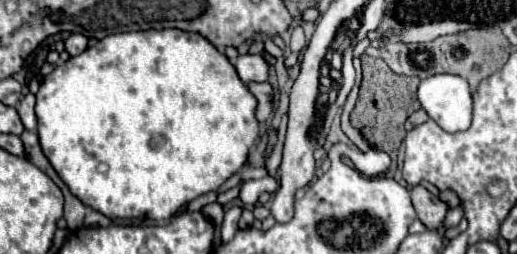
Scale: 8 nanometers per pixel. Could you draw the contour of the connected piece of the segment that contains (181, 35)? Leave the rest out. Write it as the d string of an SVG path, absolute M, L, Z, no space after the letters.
M174 28L164 30L140 30L140 32L122 32L122 34L110 34L102 38L96 46L86 48L82 54L72 56L68 62L60 64L56 70L52 70L40 84L40 90L36 92L36 116L38 116L38 136L40 146L58 172L58 176L64 180L64 184L70 188L70 192L92 210L108 216L108 218L146 218L146 220L168 220L180 206L188 204L190 200L216 190L220 184L224 184L232 174L236 174L248 160L250 146L258 138L258 120L254 116L254 96L246 92L246 84L238 80L238 74L234 72L228 58L218 52L204 36L196 32L184 32Z

